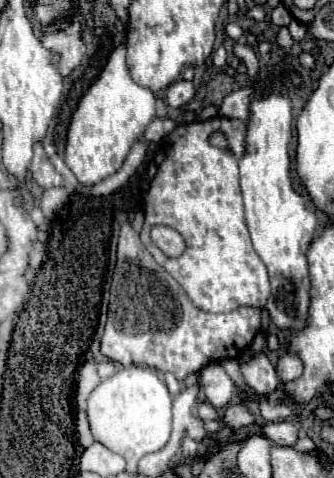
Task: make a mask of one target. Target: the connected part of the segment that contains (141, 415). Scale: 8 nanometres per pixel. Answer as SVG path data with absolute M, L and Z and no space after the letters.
M130 366L102 380L90 394L86 414L94 438L124 460L140 460L144 454L166 446L172 430L172 398L160 374L152 368Z

